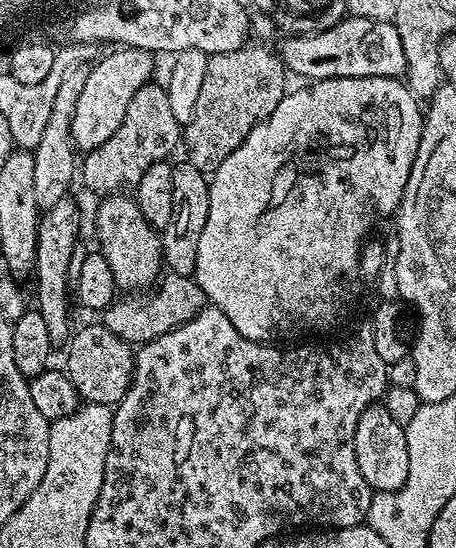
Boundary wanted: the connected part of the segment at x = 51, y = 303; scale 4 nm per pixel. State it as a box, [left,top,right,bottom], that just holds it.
[32,197,81,349]

